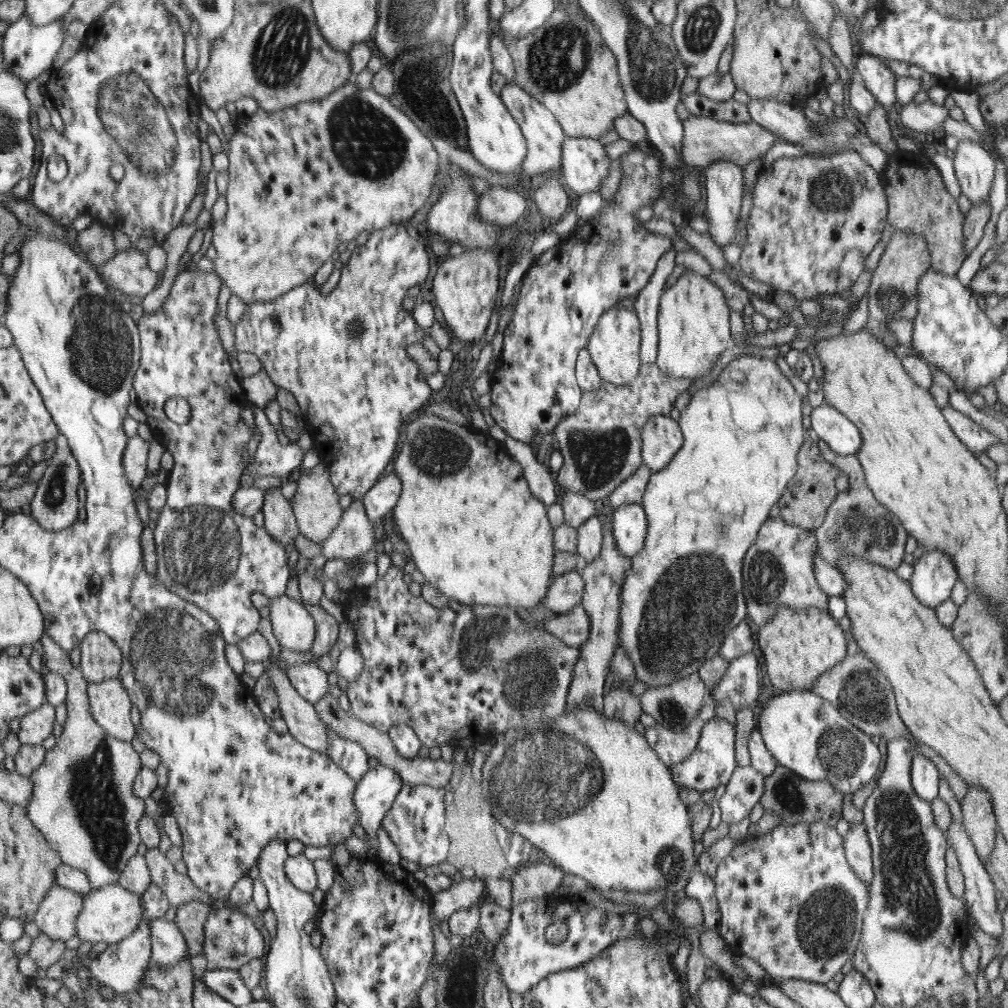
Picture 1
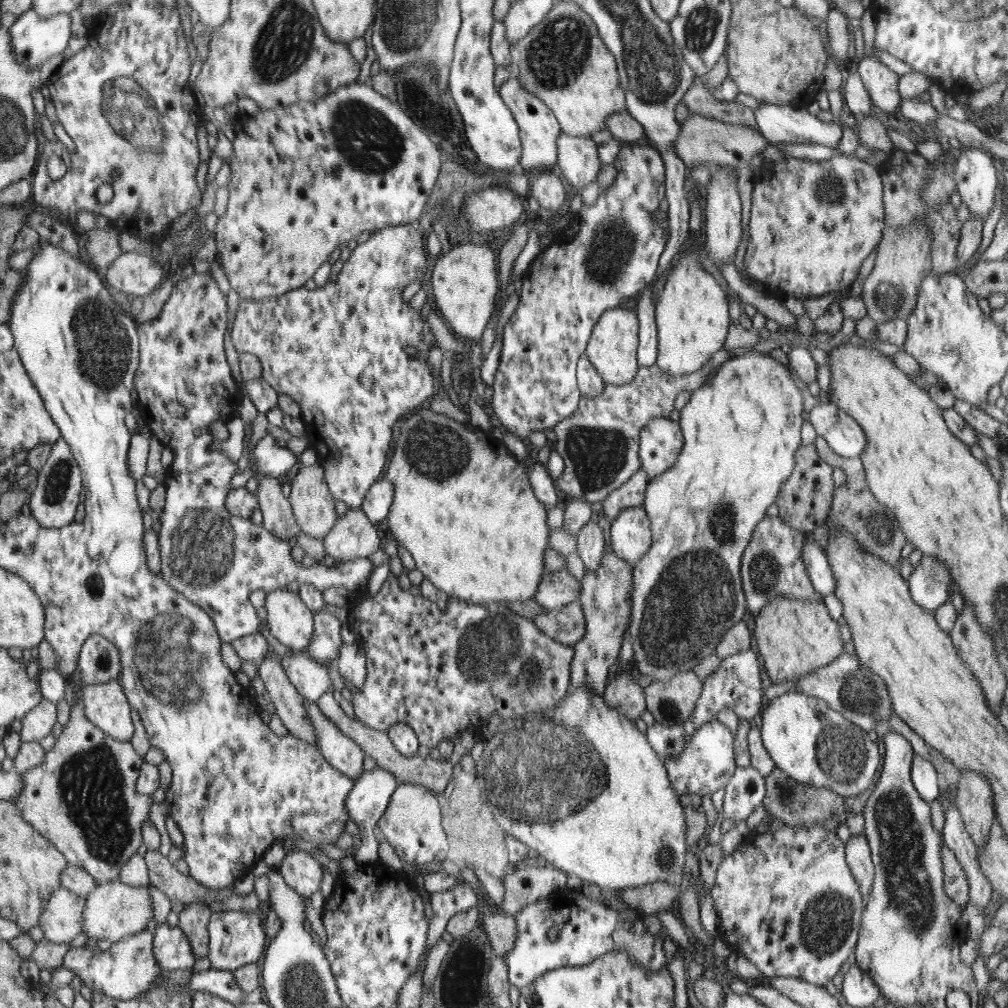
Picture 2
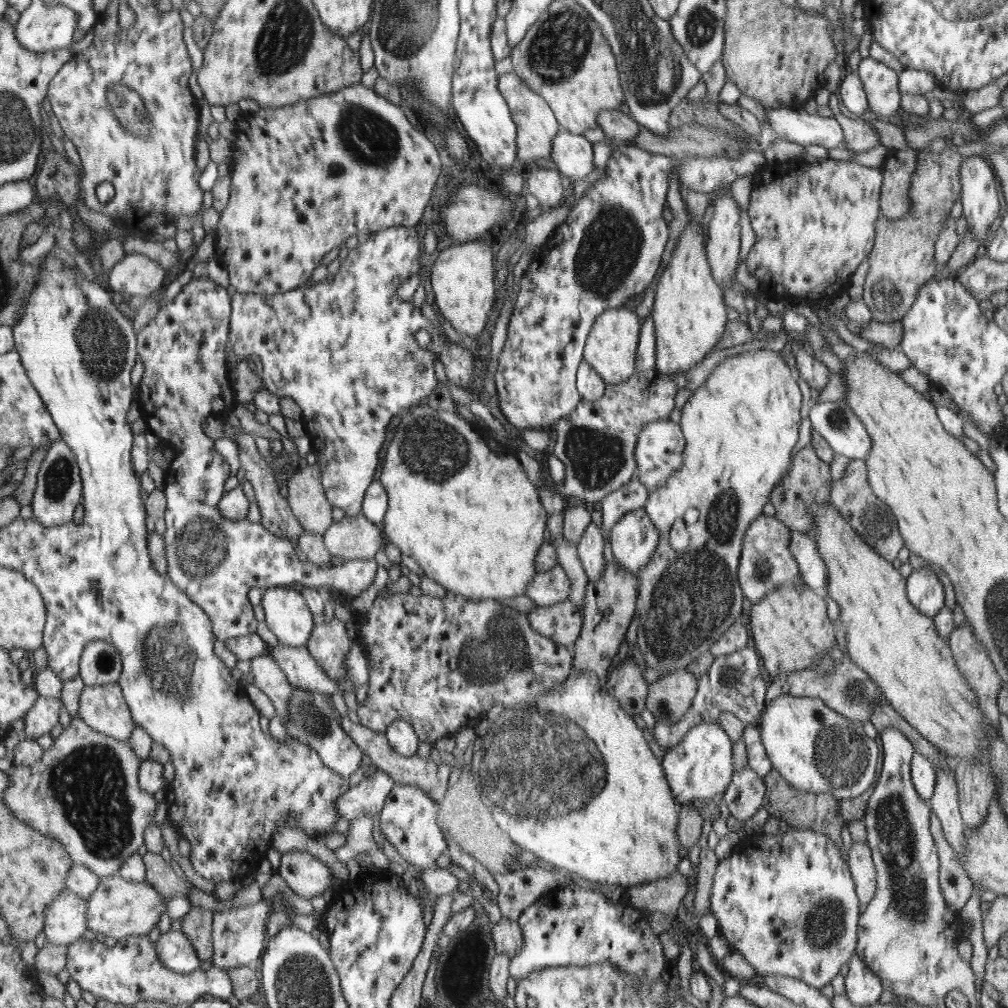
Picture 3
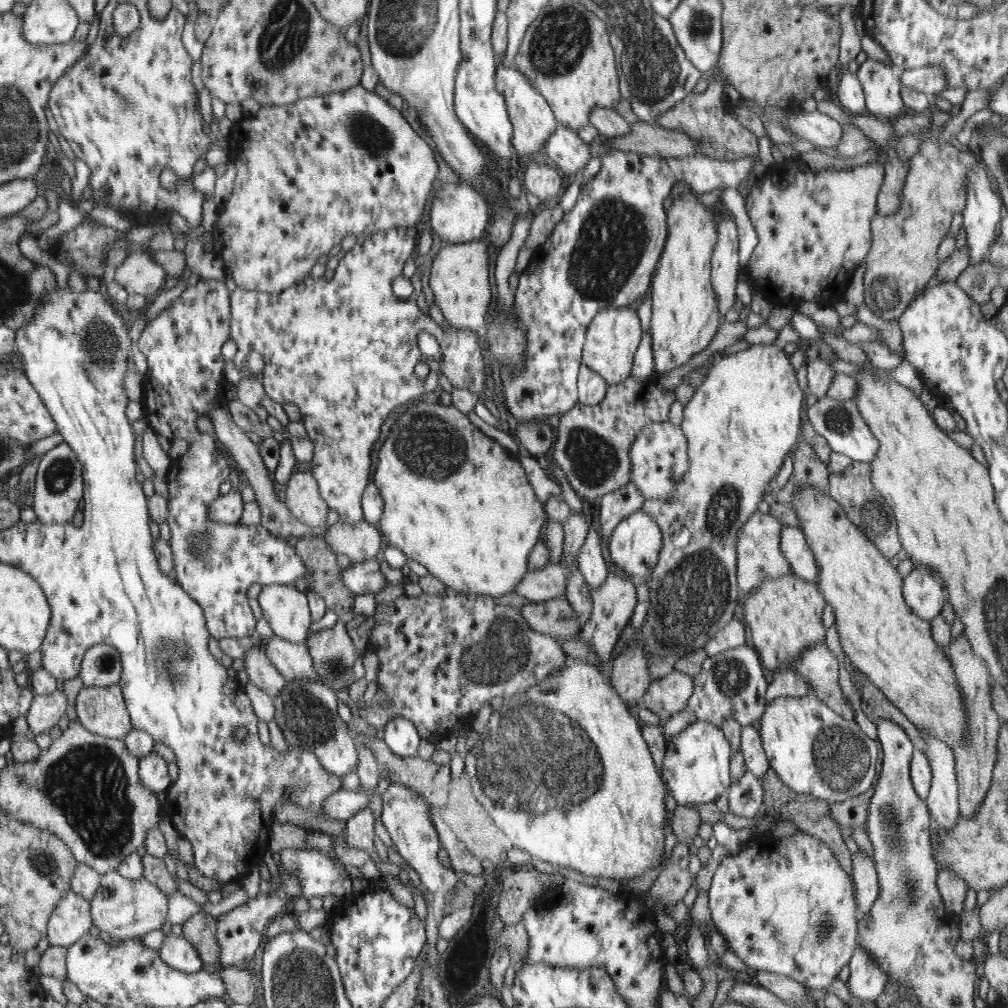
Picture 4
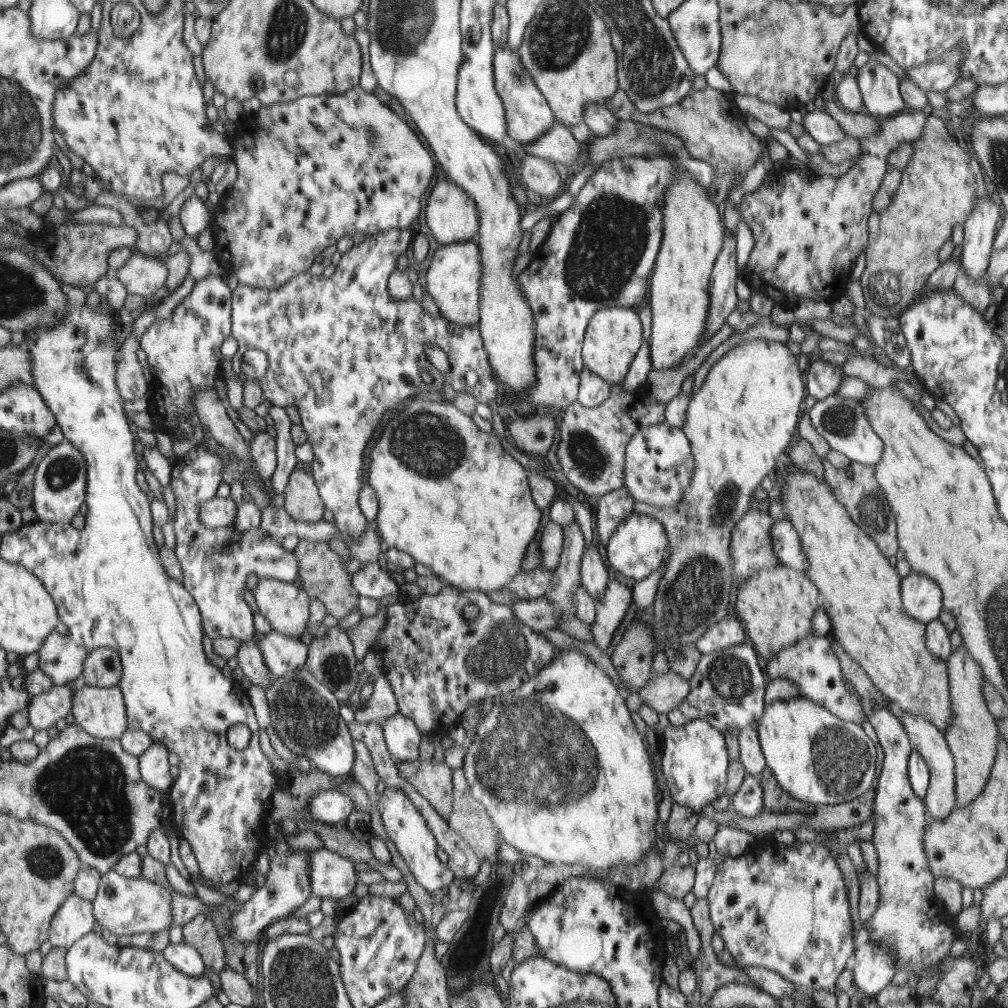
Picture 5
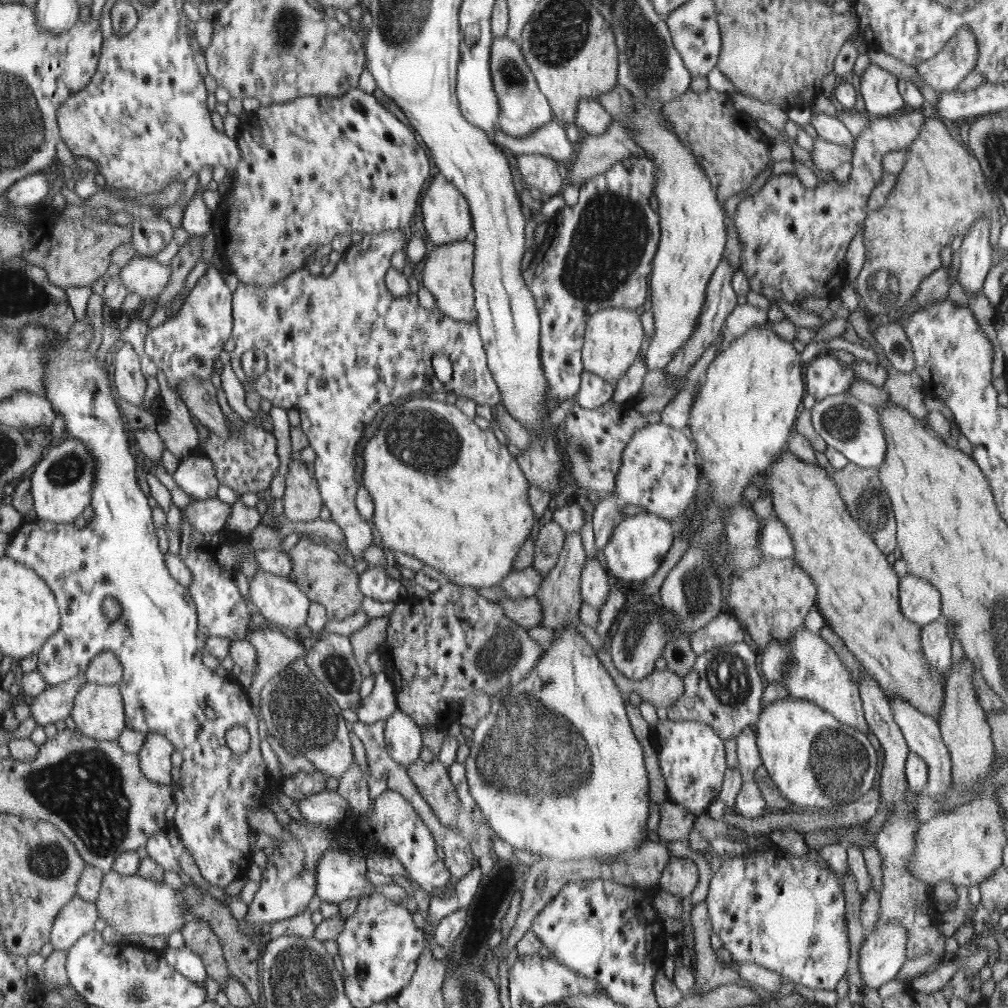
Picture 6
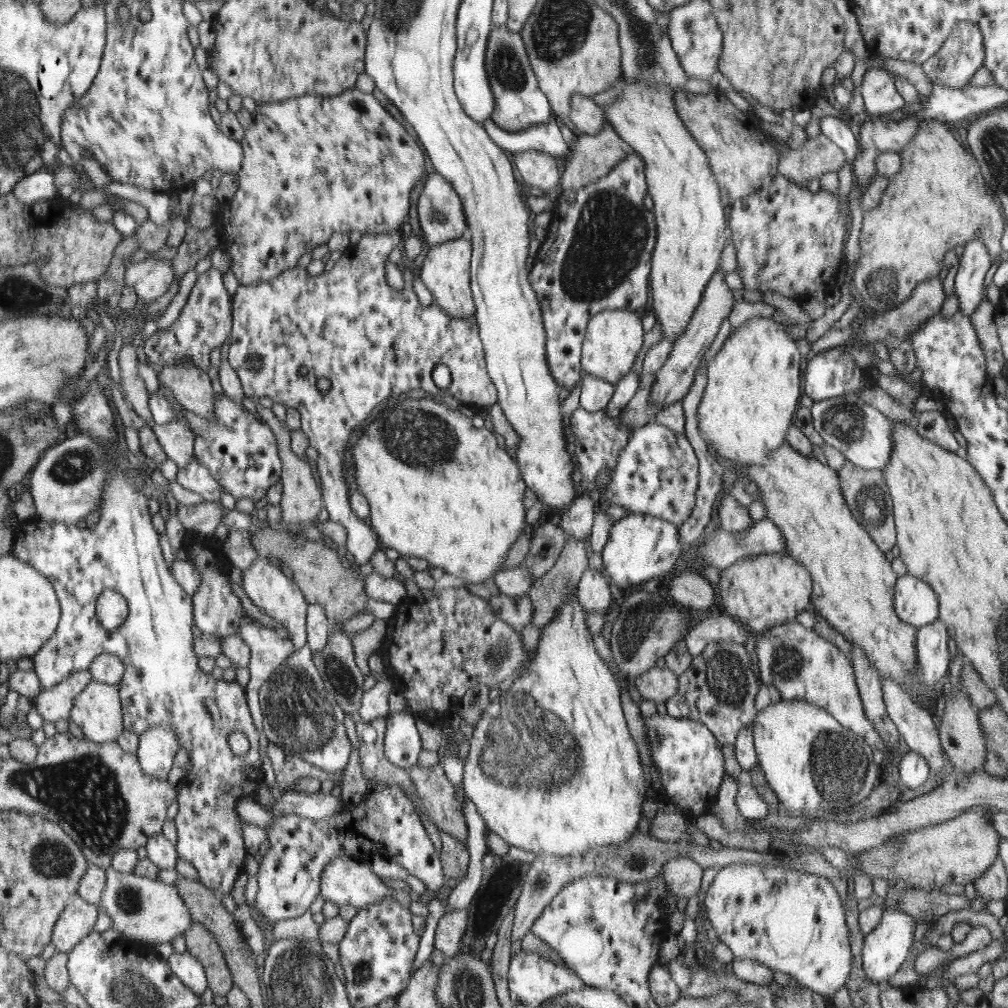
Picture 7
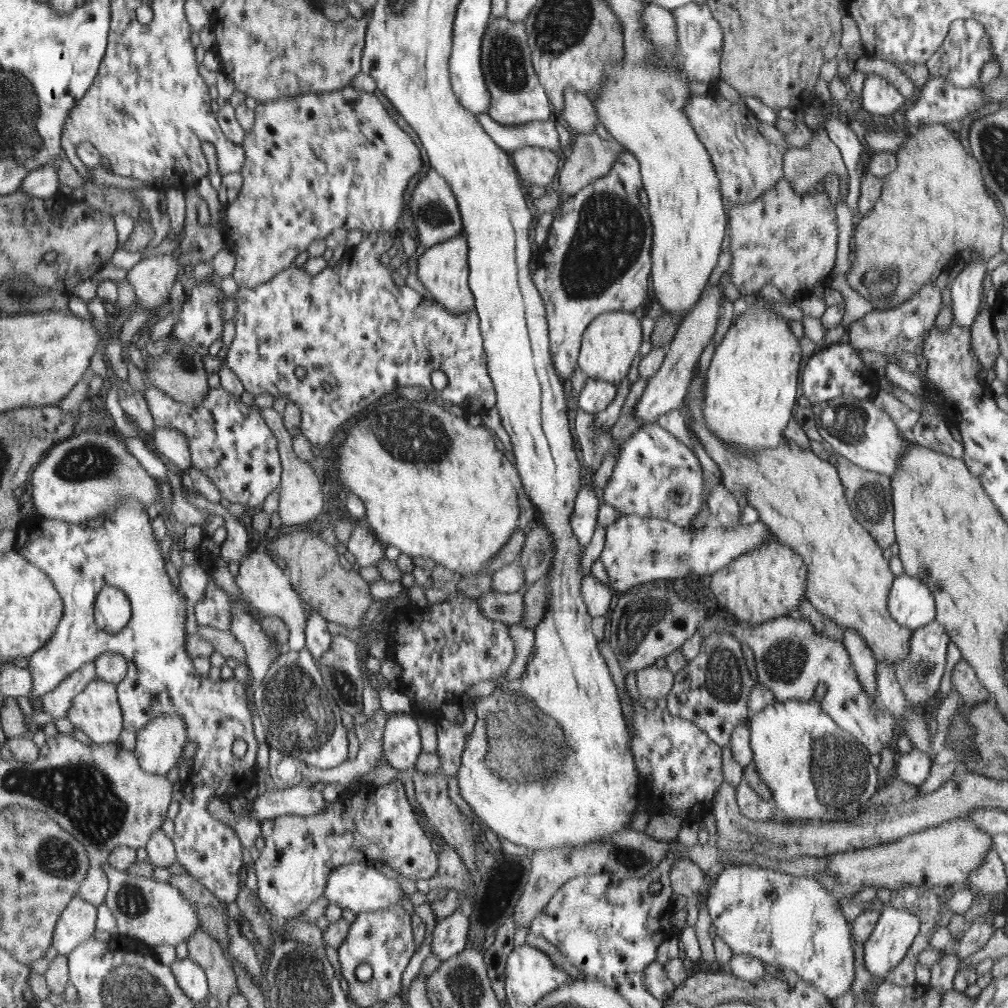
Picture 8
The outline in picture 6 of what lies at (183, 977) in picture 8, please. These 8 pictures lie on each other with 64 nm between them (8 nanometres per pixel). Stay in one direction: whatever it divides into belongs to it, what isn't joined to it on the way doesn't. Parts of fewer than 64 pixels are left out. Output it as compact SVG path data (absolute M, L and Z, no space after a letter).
M168 946L165 952L168 965L182 974L193 984L200 987L208 986L206 966L198 953L191 952L186 946L180 949L174 949Z

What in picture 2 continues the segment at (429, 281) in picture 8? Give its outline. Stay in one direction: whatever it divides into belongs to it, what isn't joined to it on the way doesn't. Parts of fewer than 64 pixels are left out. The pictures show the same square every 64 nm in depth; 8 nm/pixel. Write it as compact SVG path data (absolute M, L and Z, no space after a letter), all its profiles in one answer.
M463 243L458 247L452 246L448 253L440 254L432 270L431 282L436 309L443 314L448 328L459 339L481 338L498 296L496 254L488 243Z

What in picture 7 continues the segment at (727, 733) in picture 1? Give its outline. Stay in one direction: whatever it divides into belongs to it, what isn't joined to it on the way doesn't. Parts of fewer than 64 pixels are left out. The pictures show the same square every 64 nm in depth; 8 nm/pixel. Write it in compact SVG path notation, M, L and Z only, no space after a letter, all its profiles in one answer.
M657 712L650 717L642 717L650 746L650 760L662 784L657 799L671 802L692 816L711 814L724 778L725 756L722 756L722 746L715 734L702 722L671 717L667 713Z

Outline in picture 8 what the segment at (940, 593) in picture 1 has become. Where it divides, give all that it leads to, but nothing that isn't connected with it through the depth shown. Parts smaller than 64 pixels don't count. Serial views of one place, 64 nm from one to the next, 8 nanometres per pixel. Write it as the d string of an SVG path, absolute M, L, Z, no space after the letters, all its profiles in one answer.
M902 573L895 577L887 597L888 613L898 624L915 631L935 620L931 589L918 578Z

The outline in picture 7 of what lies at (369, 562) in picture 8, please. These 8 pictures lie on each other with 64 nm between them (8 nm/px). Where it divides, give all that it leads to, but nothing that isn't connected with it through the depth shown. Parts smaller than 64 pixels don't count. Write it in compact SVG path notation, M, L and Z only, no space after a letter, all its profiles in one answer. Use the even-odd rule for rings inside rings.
M394 229L385 233L368 233L363 235L360 241L355 245L350 245L348 249L340 257L336 265L330 272L323 272L323 274L317 276L311 276L307 272L307 268L297 266L290 271L284 272L280 276L276 276L268 283L260 283L254 286L240 285L235 293L234 302L234 314L235 314L235 326L232 327L232 340L228 350L228 362L230 366L236 371L242 388L244 389L245 396L247 397L270 397L274 406L277 408L280 404L284 408L295 408L301 414L301 430L309 438L310 446L316 448L318 451L318 459L316 468L320 475L320 481L323 485L324 501L327 504L326 510L330 514L330 519L335 523L340 523L348 531L348 541L346 542L347 554L351 559L354 559L359 565L368 564L372 554L380 550L379 538L375 534L374 530L368 524L367 520L360 519L355 516L354 510L351 508L351 502L348 502L348 484L344 484L344 456L346 456L346 446L356 430L356 426L360 426L368 414L374 410L377 404L380 404L382 400L388 399L390 396L399 396L414 388L423 388L426 393L435 397L443 397L446 394L450 394L456 400L470 404L476 411L490 407L496 402L499 402L499 392L495 387L495 383L491 380L490 374L487 372L487 360L486 350L483 348L482 338L479 336L479 323L476 320L475 315L464 318L454 318L444 309L441 309L436 304L422 305L416 293L413 289L394 289L388 285L386 281L385 263L388 259L390 252L393 248L399 246L400 235L402 231ZM250 356L258 356L260 360L260 368L251 368L248 365ZM436 364L446 364L450 369L451 383L446 390L441 390L434 384L432 380L432 370ZM320 378L326 378L330 382L330 388L326 392L318 389L318 380Z

